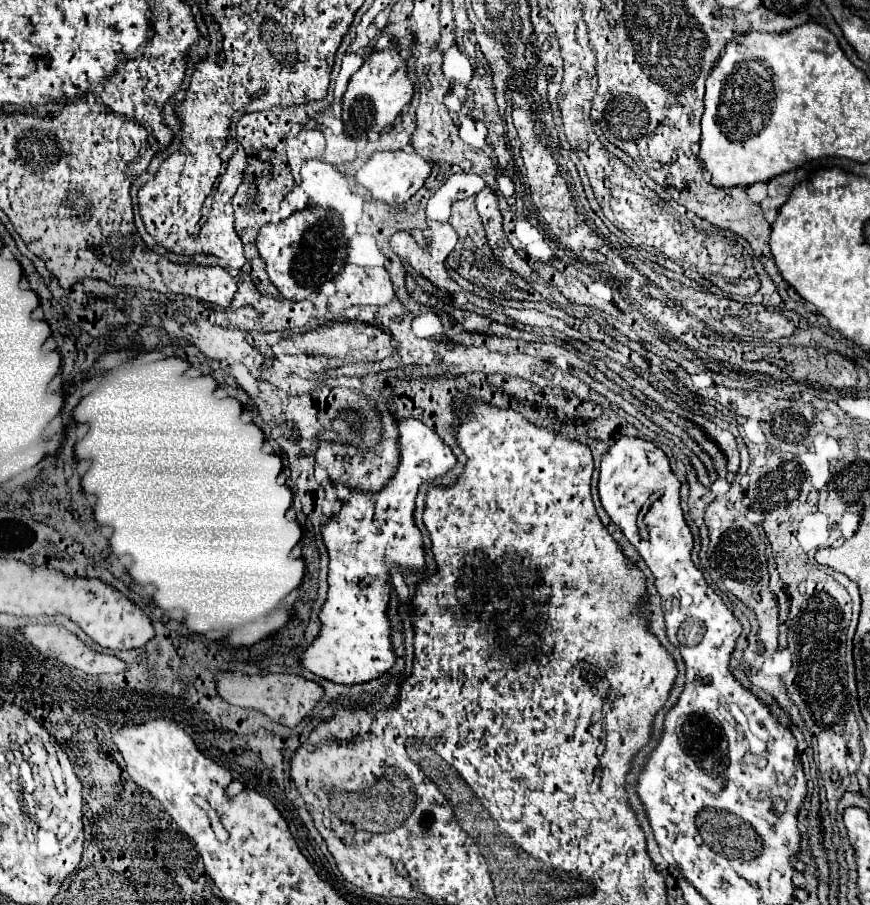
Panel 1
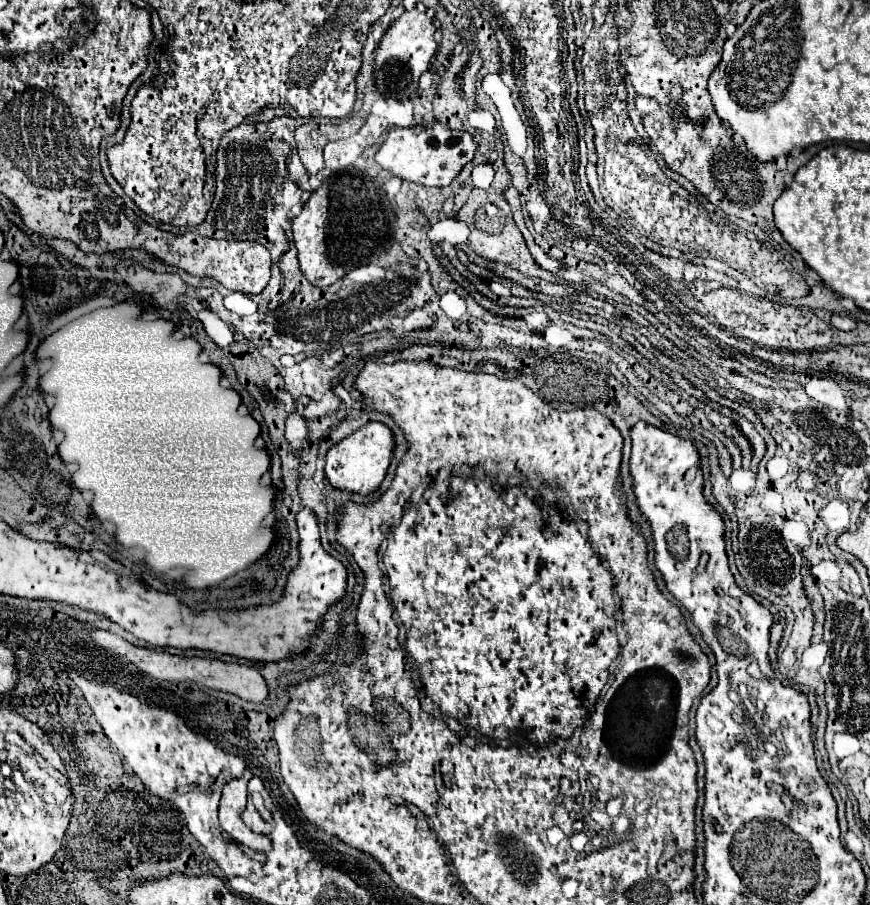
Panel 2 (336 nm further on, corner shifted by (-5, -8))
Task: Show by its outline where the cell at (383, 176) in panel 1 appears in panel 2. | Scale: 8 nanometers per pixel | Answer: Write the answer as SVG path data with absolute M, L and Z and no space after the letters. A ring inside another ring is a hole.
M431 124L431 126L411 126L411 128L395 128L389 132L387 140L375 154L375 162L391 172L393 176L415 182L423 186L449 186L463 166L473 160L477 144L473 136L467 132L457 132L447 128L445 124Z

